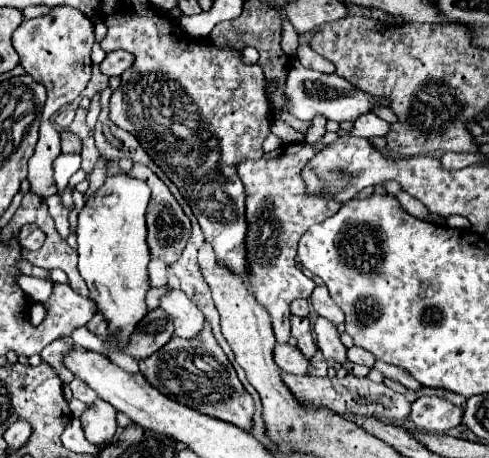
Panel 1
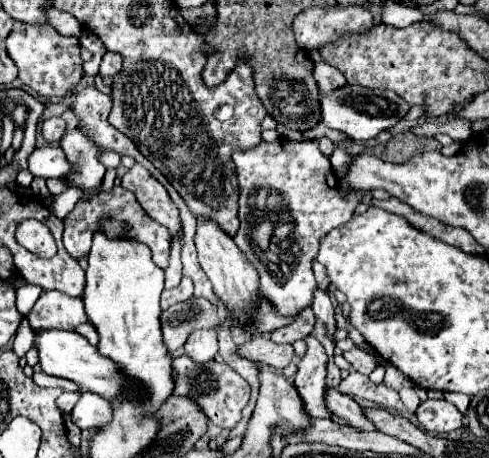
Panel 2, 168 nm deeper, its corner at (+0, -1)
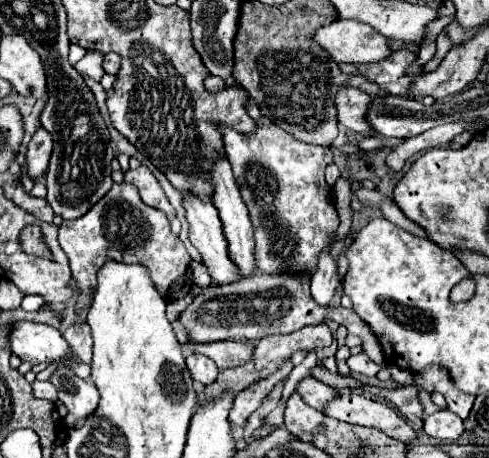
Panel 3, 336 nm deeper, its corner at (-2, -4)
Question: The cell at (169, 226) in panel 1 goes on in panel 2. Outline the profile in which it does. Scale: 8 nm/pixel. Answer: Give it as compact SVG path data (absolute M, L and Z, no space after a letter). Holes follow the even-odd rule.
M135 163L135 167L123 175L123 187L129 187L149 217L155 217L155 221L165 225L175 237L177 229L181 229L179 209L167 195L167 189L143 165Z

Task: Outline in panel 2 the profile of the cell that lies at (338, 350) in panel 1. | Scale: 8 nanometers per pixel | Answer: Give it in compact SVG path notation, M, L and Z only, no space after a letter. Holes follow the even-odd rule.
M321 287L315 289L311 309L313 309L313 313L315 313L317 319L325 321L327 333L329 333L329 337L333 337L333 333L335 333L335 329L337 329L337 327L335 327L335 309L333 309L331 299L329 299L329 293L327 293L325 289L321 289Z

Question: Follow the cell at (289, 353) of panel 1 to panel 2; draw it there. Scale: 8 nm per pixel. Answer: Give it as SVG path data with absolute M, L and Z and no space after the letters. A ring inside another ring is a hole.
M253 337L251 341L245 341L237 345L237 355L253 361L253 363L263 363L273 369L283 369L287 367L293 359L293 347L291 345L279 345L273 343L269 337Z

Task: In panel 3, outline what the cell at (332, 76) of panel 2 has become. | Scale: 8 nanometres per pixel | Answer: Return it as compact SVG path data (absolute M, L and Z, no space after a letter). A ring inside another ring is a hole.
M343 84L335 96L335 106L337 106L337 120L339 124L361 132L361 134L373 134L365 120L369 96L365 92L359 92L359 88L351 88Z

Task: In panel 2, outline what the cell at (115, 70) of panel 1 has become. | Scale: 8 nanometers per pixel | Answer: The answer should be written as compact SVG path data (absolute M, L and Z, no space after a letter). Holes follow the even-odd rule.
M107 51L107 53L103 55L99 75L101 75L101 77L113 77L113 75L117 75L119 71L121 71L121 55Z

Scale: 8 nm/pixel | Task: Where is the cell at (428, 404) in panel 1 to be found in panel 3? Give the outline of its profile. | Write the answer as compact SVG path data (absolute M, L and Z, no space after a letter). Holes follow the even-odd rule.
M439 410L431 416L425 416L423 430L437 440L453 442L463 434L465 428L463 428L463 420L457 414L449 412L449 410Z

